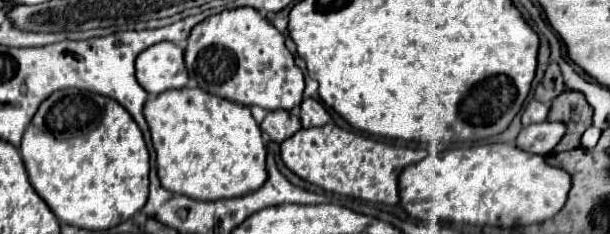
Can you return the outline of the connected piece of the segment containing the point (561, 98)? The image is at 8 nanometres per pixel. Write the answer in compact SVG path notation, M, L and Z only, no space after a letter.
M575 90L561 92L553 100L549 110L551 122L563 122L567 126L567 134L555 146L555 152L577 148L581 134L591 126L591 116L593 116L593 108L587 104L581 92L575 92Z

